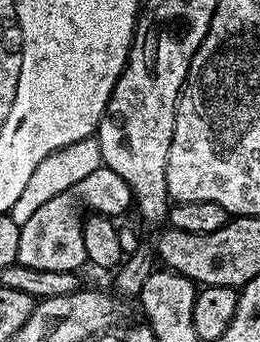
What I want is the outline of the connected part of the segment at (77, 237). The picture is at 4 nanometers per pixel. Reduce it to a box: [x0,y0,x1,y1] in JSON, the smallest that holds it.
[17,165,133,273]

